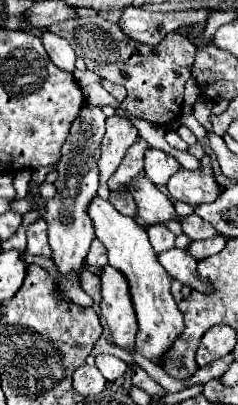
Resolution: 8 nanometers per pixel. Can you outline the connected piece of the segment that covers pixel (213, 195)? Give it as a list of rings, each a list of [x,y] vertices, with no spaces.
[[[210,157],[200,159],[200,169],[180,169],[176,175],[168,181],[168,193],[174,201],[184,201],[192,207],[202,203],[212,203],[222,193],[222,187],[216,183]]]

